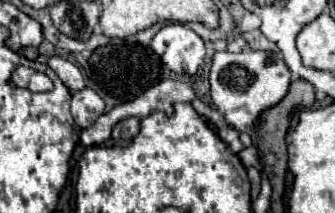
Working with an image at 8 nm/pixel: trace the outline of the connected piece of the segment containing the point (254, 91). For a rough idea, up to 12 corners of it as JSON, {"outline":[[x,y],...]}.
{"outline":[[220,51],[210,95],[234,151],[238,135],[288,93],[292,73],[268,51]]}

